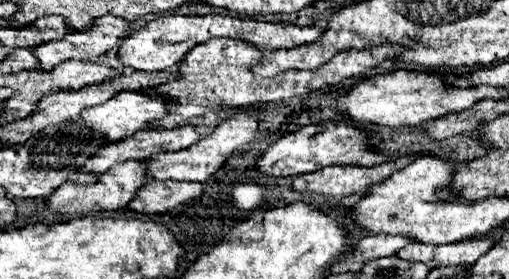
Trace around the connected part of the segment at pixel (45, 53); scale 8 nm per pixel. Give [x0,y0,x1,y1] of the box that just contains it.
[34,16,128,70]

